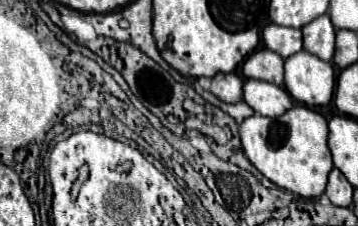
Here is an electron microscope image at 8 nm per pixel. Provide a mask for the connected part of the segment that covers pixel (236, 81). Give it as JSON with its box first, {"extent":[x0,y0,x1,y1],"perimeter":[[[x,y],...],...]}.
{"extent":[209,73,243,103],"perimeter":[[[217,73],[211,79],[209,91],[223,101],[237,103],[241,101],[241,85],[243,85],[243,79],[237,73]]]}

